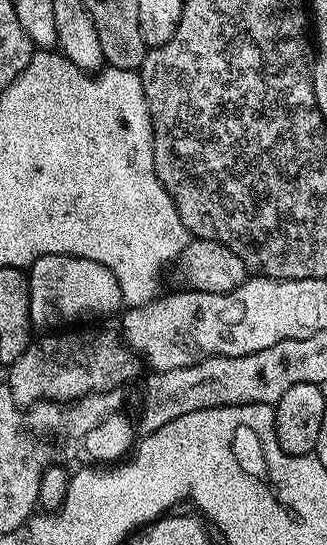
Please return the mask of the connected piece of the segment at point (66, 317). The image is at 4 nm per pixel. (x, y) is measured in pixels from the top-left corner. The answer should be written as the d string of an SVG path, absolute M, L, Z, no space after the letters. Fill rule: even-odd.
M51 254L33 262L27 271L30 284L30 316L40 332L56 332L84 324L87 318L104 318L121 309L124 294L115 276L102 264L78 256Z

